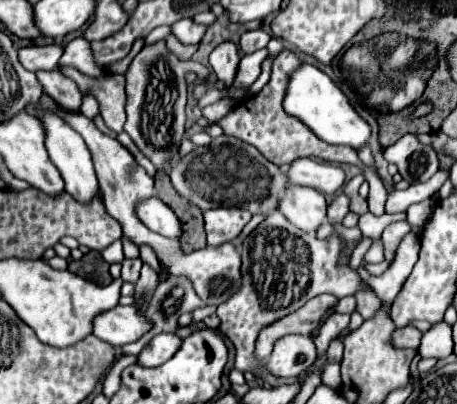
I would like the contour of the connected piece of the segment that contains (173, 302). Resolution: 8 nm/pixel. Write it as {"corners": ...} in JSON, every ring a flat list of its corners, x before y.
{"corners":[[168,275,166,281,160,281,146,311,144,317,152,323,150,331,146,331,138,341,128,343,122,347,124,355,138,355,154,335,160,333,174,333,178,327,178,317,186,311,194,311,206,307,202,299,194,293,192,281,184,275]]}

